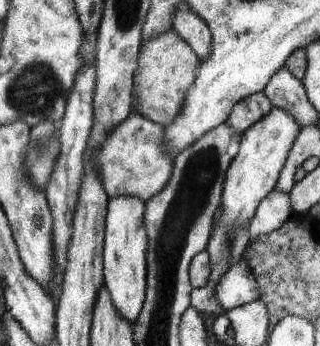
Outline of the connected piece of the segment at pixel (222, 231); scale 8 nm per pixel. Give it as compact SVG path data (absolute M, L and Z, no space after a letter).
M272 106L265 116L254 122L253 126L250 126L240 136L242 139L240 140L239 152L231 161L226 172L224 189L222 190L222 204L219 208L222 210L222 216L215 224L216 227L213 229L206 246L212 271L207 284L193 286L193 290L190 292L190 306L197 312L207 312L207 314L216 314L217 316L227 312L214 297L214 288L220 281L222 274L229 270L231 229L245 226L253 218L261 200L276 188L280 172L301 129L300 122L297 122L297 119L289 111Z

